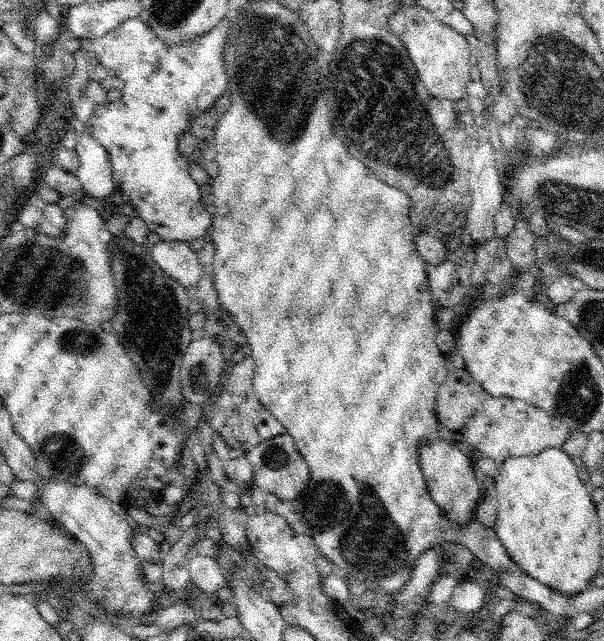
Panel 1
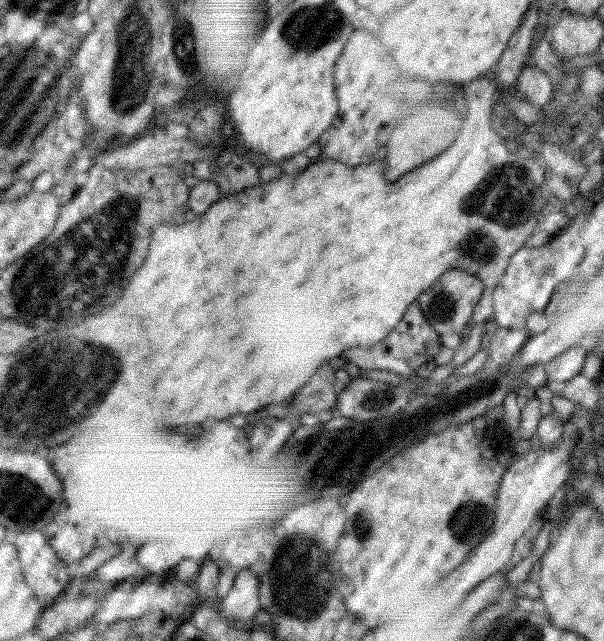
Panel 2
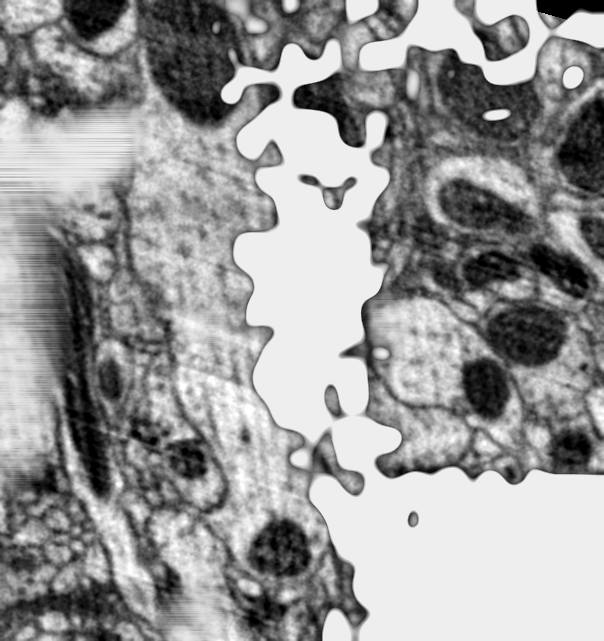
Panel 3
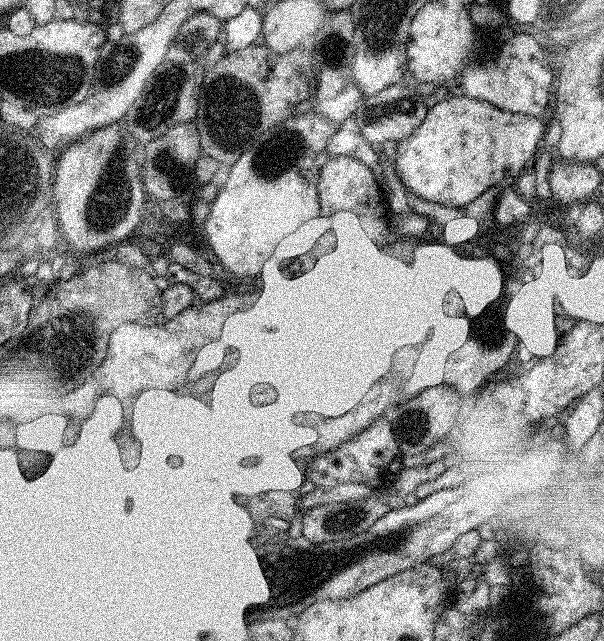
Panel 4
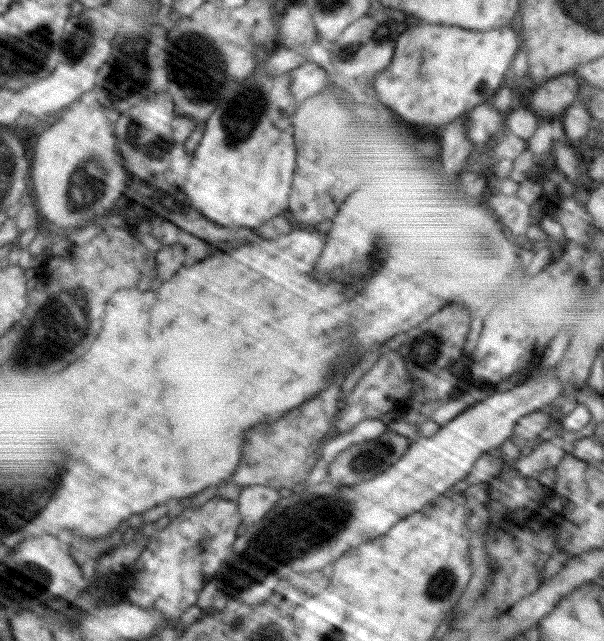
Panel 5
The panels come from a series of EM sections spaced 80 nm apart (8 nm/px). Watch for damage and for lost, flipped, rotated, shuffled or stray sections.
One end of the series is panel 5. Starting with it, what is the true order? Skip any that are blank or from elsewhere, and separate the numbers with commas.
5, 4, 3, 2, 1

